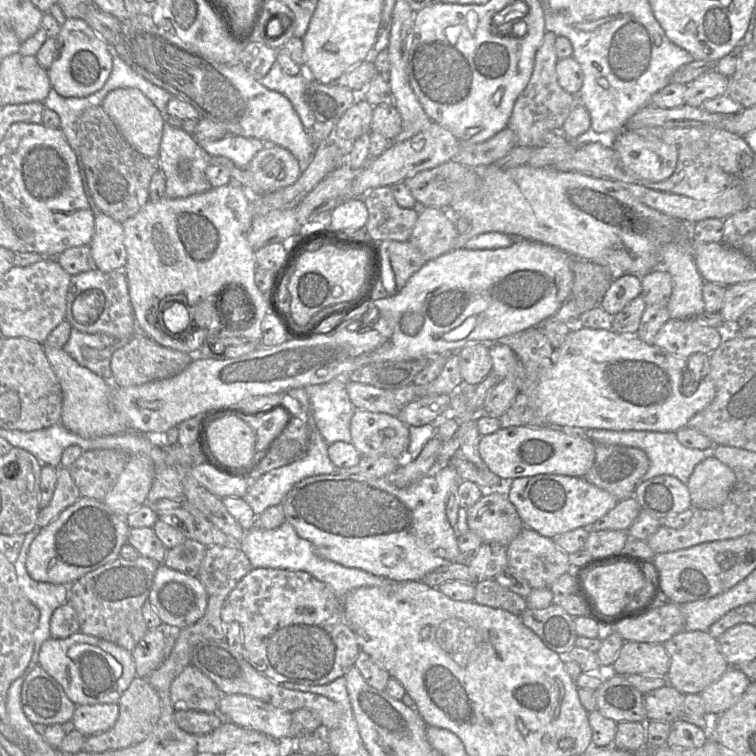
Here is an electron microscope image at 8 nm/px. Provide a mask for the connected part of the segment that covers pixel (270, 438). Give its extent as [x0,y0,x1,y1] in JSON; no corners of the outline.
[246,410,293,450]

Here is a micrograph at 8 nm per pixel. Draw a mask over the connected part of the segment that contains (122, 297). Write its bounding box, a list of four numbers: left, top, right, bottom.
[65,268,134,343]

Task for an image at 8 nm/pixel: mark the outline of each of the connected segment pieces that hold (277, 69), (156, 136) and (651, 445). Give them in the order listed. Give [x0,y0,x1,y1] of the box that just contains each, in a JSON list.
[[259,62,316,131],[101,88,164,157],[585,429,715,486]]

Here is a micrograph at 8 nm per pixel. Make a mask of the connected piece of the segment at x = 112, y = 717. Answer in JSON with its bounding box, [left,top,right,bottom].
[72,703,118,737]

